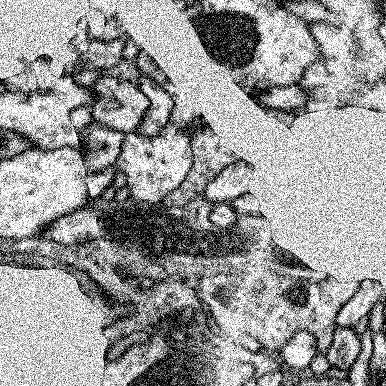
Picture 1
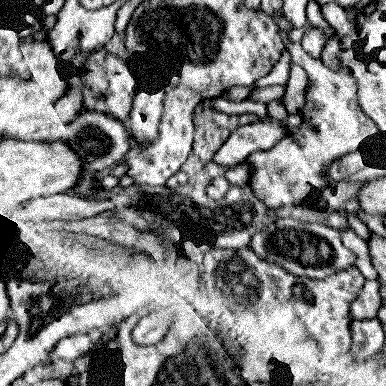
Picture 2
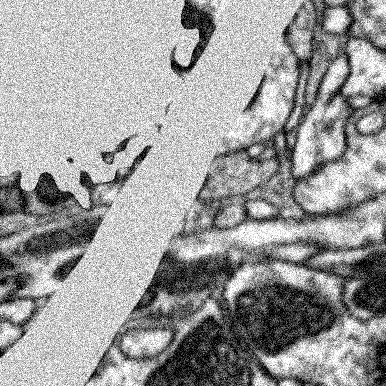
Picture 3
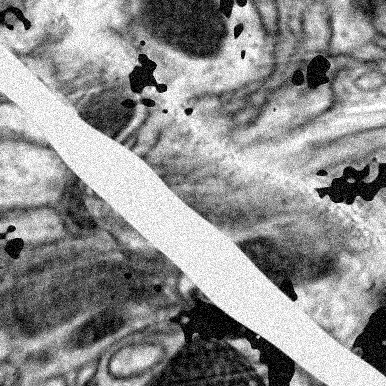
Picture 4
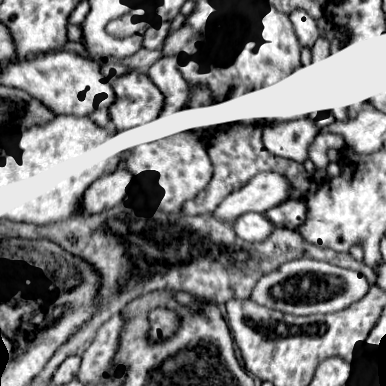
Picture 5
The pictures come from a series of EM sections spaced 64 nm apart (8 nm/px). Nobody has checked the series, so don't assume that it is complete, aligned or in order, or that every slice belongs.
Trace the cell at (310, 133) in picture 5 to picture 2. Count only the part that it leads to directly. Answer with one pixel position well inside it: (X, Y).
(240, 93)

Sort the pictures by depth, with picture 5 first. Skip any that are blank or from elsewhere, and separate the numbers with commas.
5, 1, 2, 4, 3

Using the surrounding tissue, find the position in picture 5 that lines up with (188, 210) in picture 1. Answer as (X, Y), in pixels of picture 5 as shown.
(210, 216)

